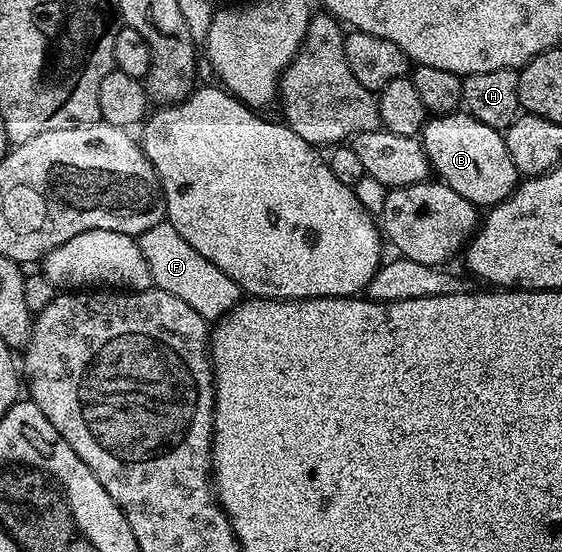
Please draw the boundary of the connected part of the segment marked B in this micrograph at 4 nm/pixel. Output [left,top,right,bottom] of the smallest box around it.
[421,110,521,205]

